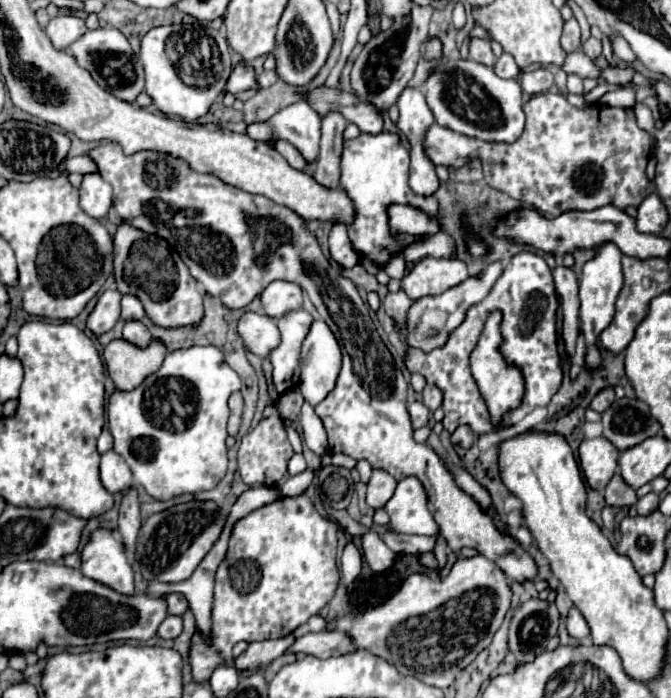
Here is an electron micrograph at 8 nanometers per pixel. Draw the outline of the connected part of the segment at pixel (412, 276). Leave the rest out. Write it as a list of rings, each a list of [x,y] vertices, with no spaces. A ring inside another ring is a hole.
[[[424,257],[402,279],[402,289],[412,301],[416,301],[426,295],[440,295],[460,285],[466,279],[468,279],[468,269],[464,261]]]

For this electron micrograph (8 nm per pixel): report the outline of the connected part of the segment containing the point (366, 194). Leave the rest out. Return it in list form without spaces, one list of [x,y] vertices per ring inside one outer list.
[[[360,133],[352,141],[344,141],[344,153],[342,153],[342,187],[348,193],[352,205],[354,205],[354,219],[348,225],[348,237],[352,243],[352,249],[362,255],[364,259],[370,259],[378,267],[384,267],[390,257],[404,251],[408,245],[416,243],[420,237],[404,235],[404,233],[390,233],[388,225],[388,205],[410,205],[426,215],[434,217],[438,211],[436,197],[420,197],[412,193],[408,185],[408,167],[410,157],[408,151],[402,147],[400,139],[394,133],[378,133],[368,135]]]

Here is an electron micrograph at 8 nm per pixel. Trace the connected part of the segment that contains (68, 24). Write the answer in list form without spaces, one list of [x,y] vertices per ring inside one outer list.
[[[74,15],[52,17],[46,27],[46,33],[56,49],[66,49],[72,41],[80,39],[86,31],[88,31],[86,21],[80,17],[74,17]]]

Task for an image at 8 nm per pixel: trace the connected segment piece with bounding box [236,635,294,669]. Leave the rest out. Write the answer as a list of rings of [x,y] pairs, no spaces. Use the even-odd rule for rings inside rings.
[[[294,635],[276,639],[276,641],[260,641],[260,643],[250,643],[248,649],[236,659],[236,667],[238,669],[258,669],[262,665],[272,663],[274,659],[278,659],[288,645],[292,645]]]

